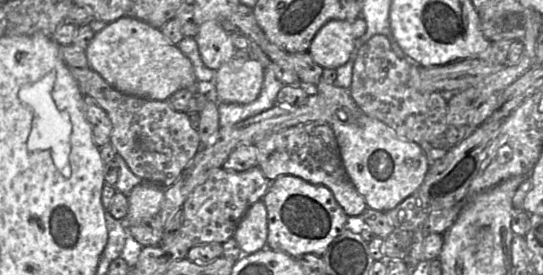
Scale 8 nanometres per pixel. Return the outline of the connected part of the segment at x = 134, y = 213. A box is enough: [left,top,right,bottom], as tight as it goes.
[124,181,165,230]

